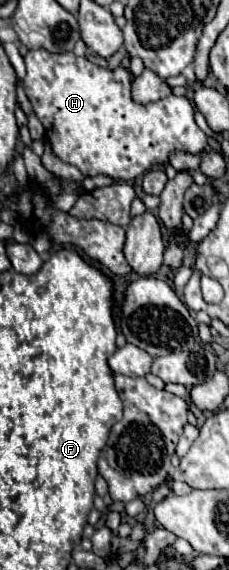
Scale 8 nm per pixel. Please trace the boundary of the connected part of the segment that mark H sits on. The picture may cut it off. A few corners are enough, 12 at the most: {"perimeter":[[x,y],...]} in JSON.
{"perimeter":[[35,49],[25,93],[51,151],[135,179],[203,153],[187,97],[131,73]]}

